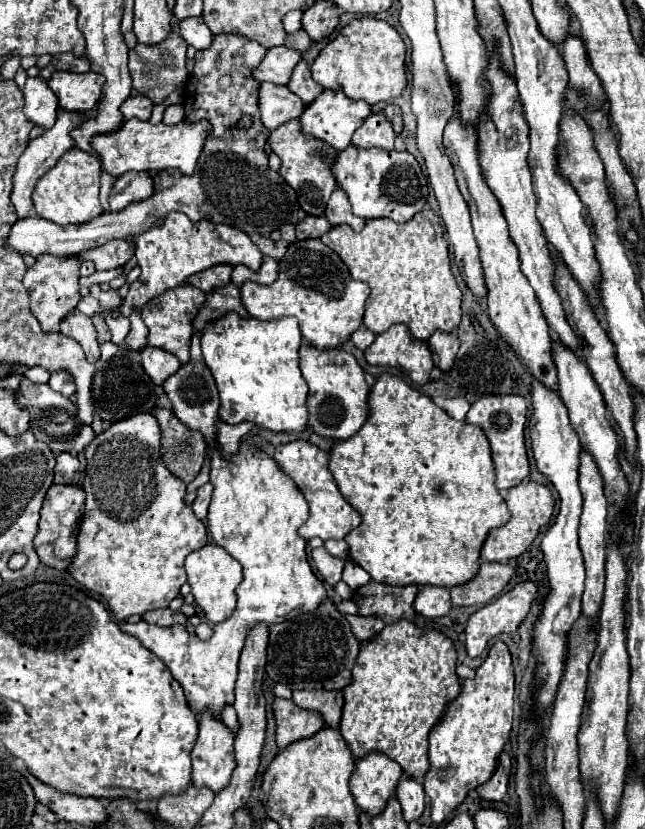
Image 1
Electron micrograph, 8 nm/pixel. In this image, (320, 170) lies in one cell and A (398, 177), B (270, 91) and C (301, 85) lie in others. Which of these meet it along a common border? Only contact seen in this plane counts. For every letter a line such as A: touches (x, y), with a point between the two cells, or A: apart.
A: touches (331, 171)
B: touches (283, 123)
C: apart

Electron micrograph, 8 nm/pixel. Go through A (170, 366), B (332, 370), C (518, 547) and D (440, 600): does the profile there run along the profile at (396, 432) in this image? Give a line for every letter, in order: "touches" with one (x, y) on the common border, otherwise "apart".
A: apart
B: touches (363, 423)
C: touches (496, 526)
D: touches (434, 585)

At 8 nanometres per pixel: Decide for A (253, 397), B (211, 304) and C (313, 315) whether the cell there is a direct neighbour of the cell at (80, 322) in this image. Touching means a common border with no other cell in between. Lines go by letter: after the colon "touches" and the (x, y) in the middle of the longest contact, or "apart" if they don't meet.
A: apart
B: apart
C: apart

